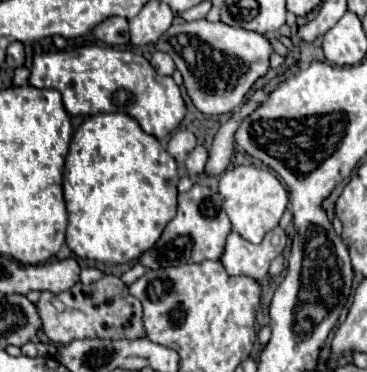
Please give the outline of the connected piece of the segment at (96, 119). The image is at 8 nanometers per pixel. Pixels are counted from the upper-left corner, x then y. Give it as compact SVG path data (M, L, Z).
M95 114L89 116L73 134L69 154L65 158L63 192L67 202L67 246L79 256L97 262L125 264L137 260L153 248L165 224L177 212L177 164L173 156L157 142L155 136L141 130L137 120L127 114Z

